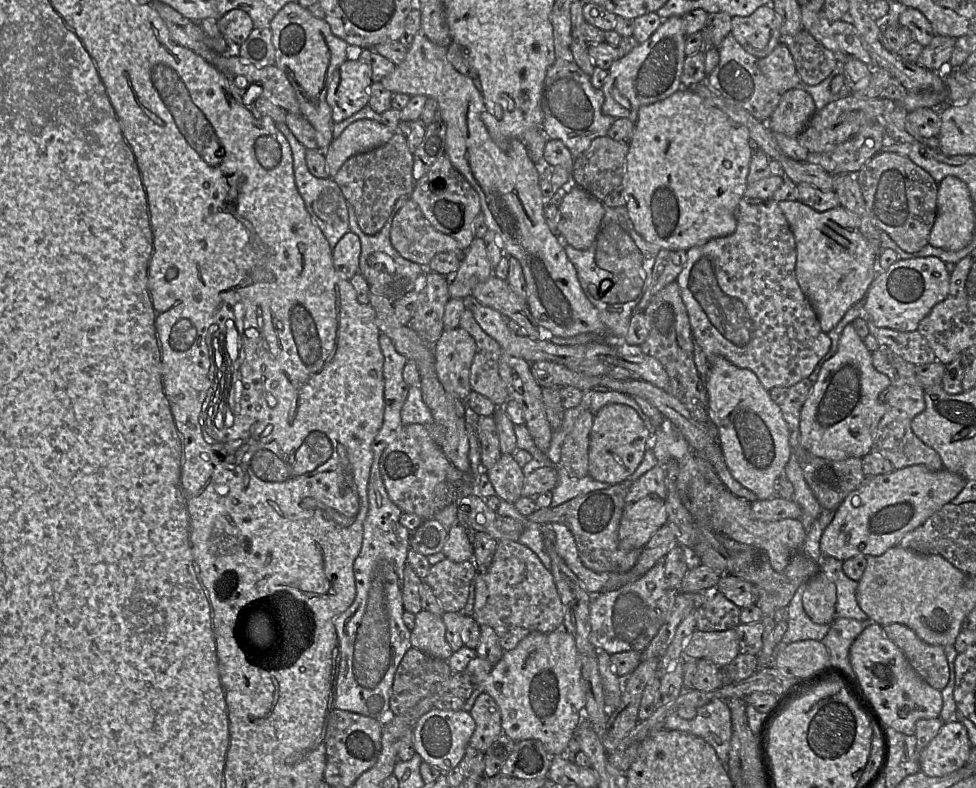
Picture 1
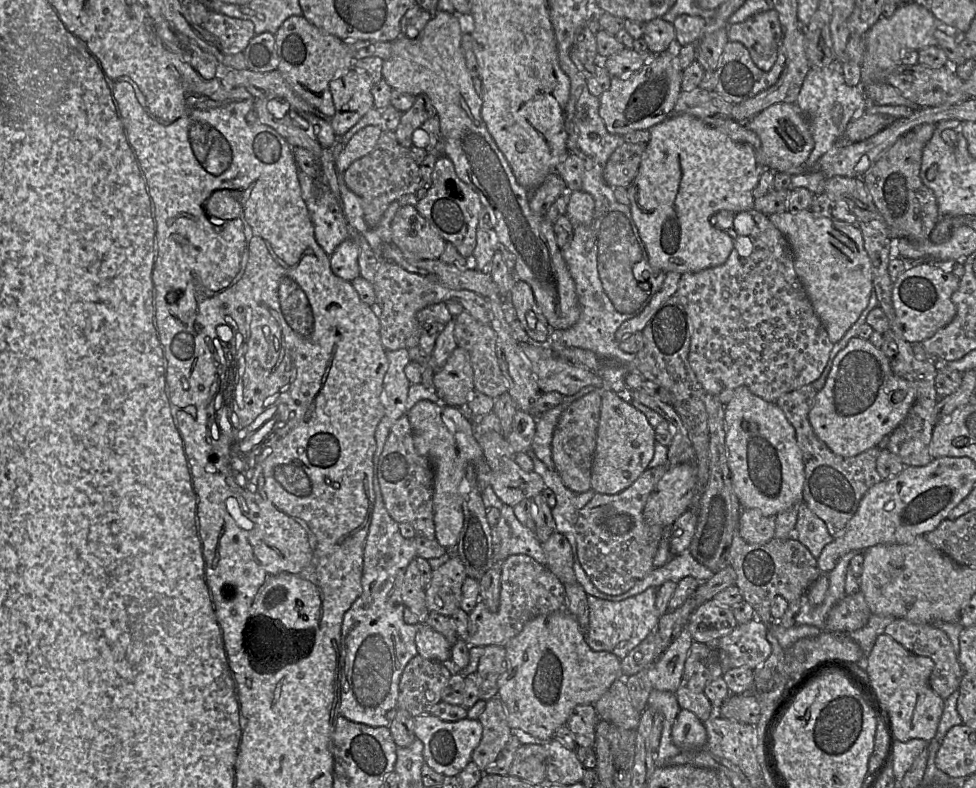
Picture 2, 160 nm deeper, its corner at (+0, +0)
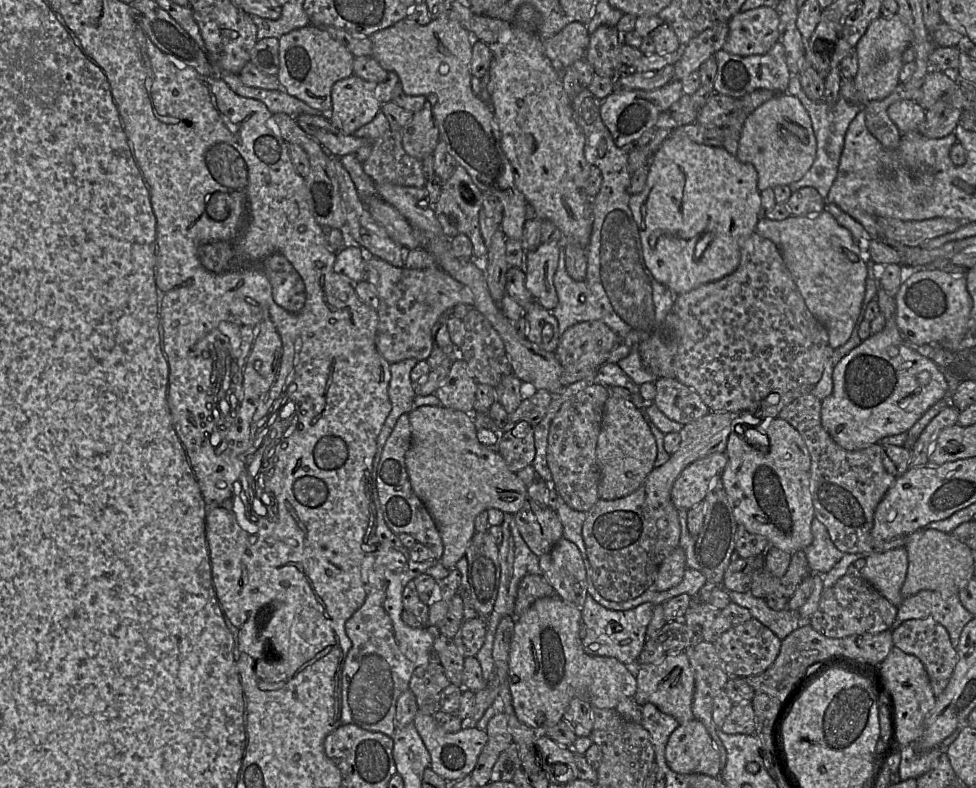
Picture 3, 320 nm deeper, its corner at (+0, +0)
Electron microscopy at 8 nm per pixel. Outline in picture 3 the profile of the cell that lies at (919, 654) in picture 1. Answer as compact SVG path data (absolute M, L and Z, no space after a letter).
M933 618L910 619L892 631L892 641L894 646L921 660L937 698L948 685L957 663L957 650L952 646L947 629Z

